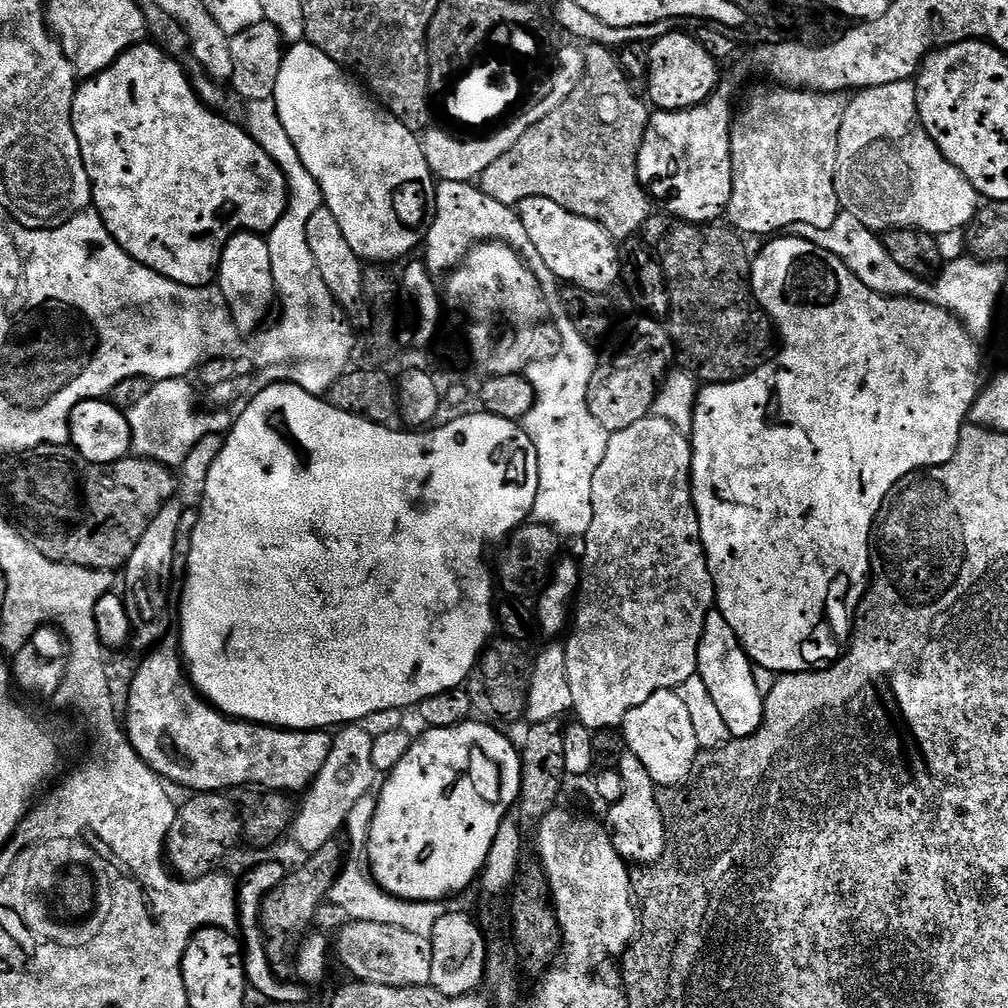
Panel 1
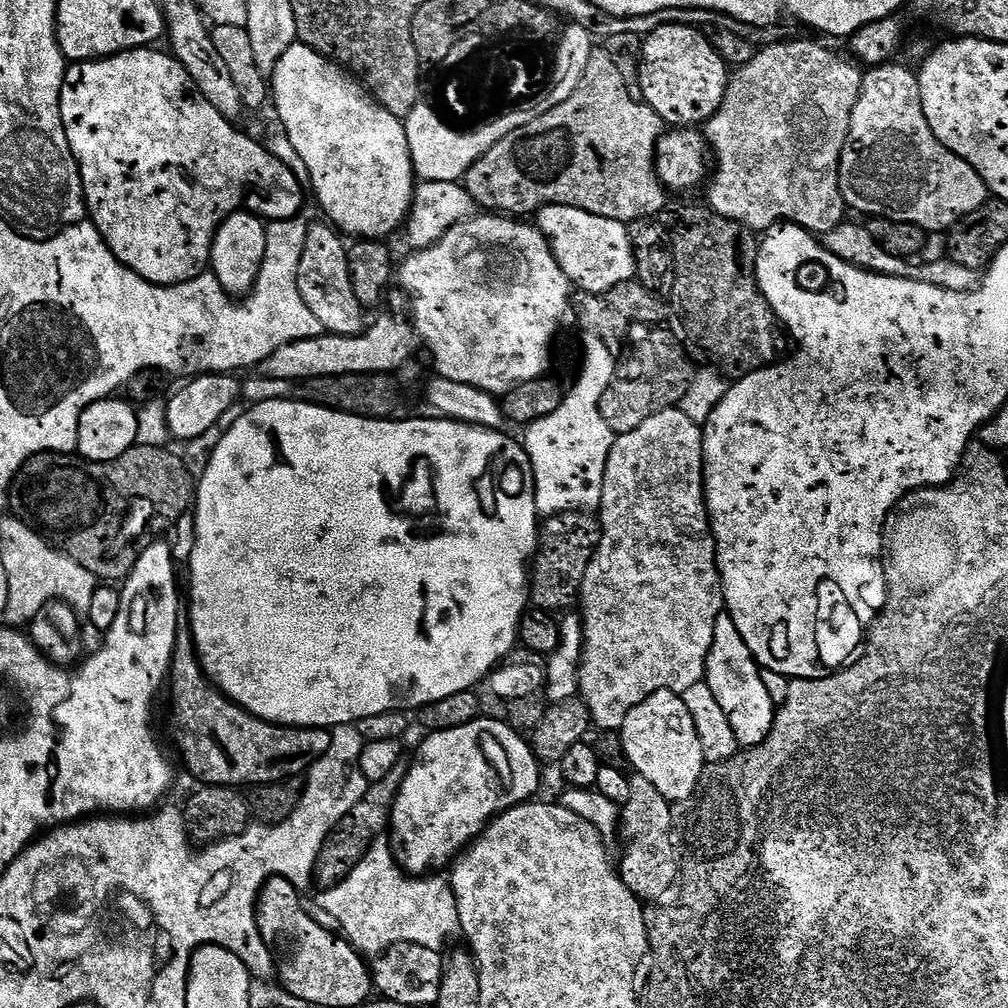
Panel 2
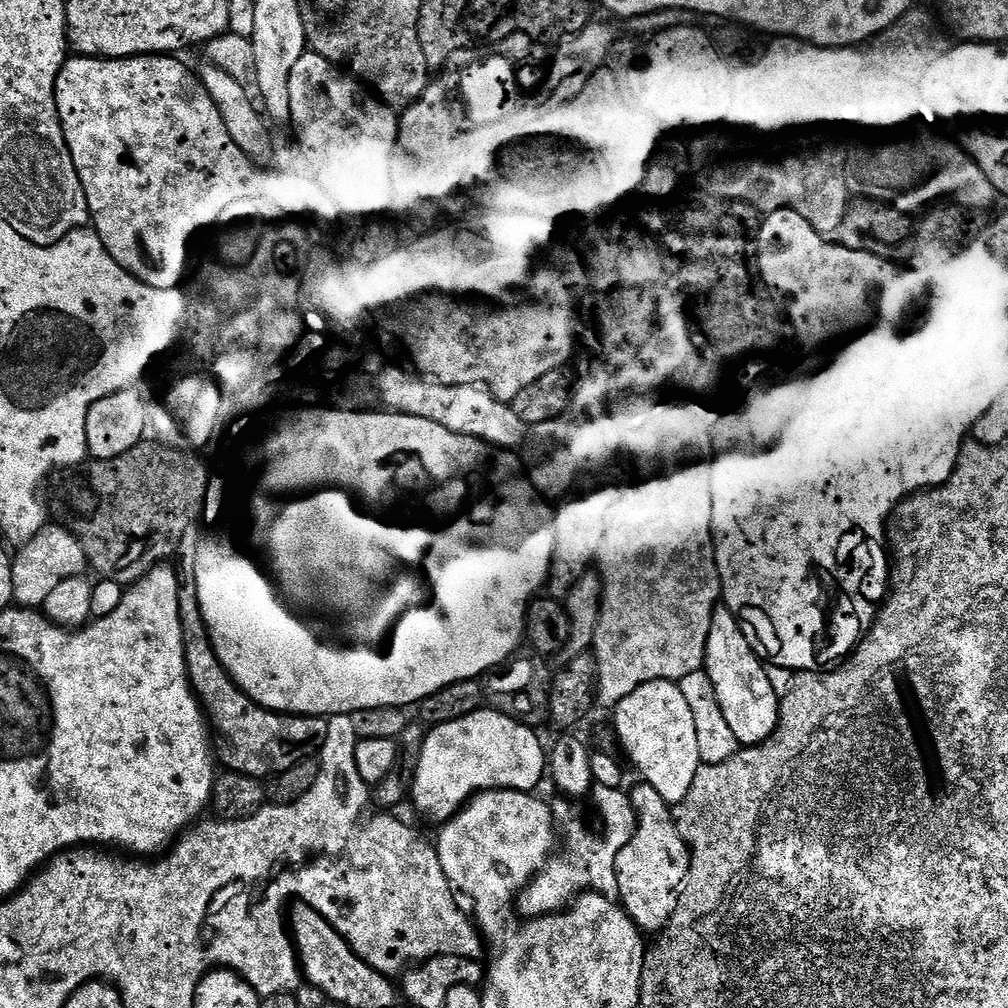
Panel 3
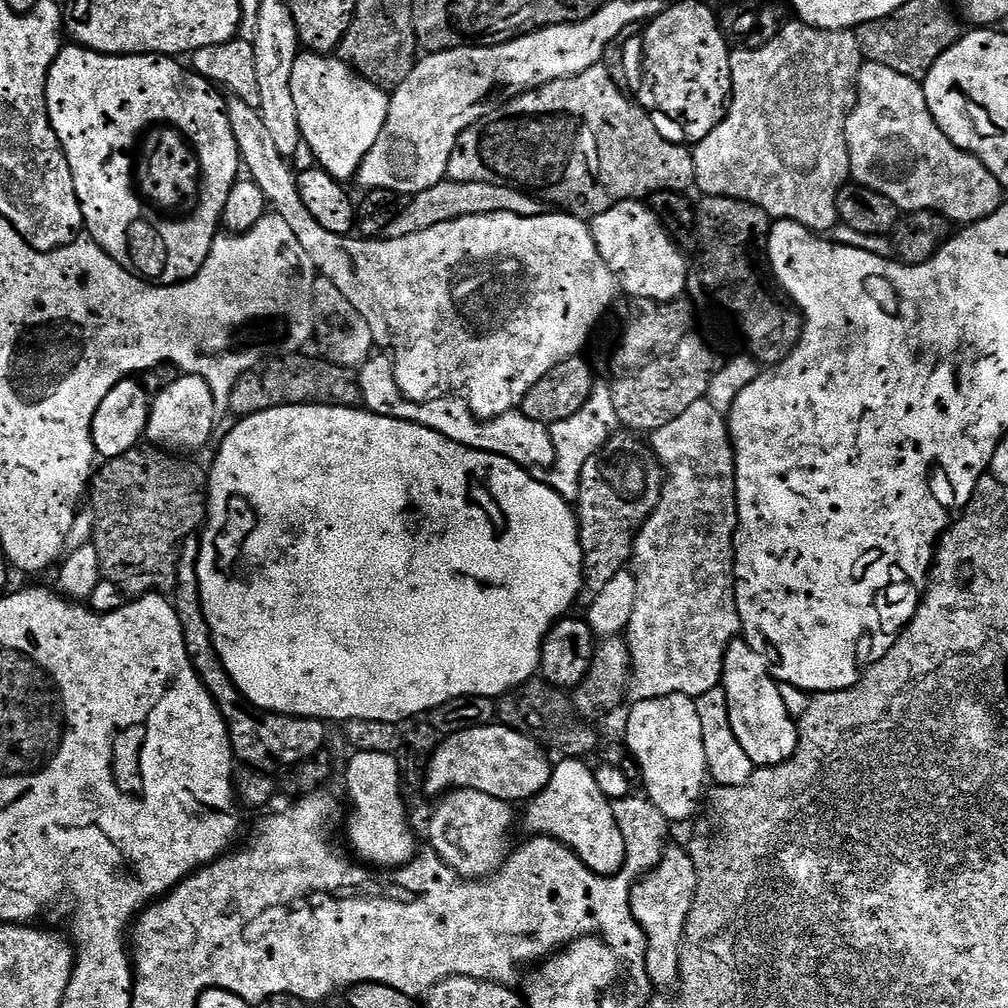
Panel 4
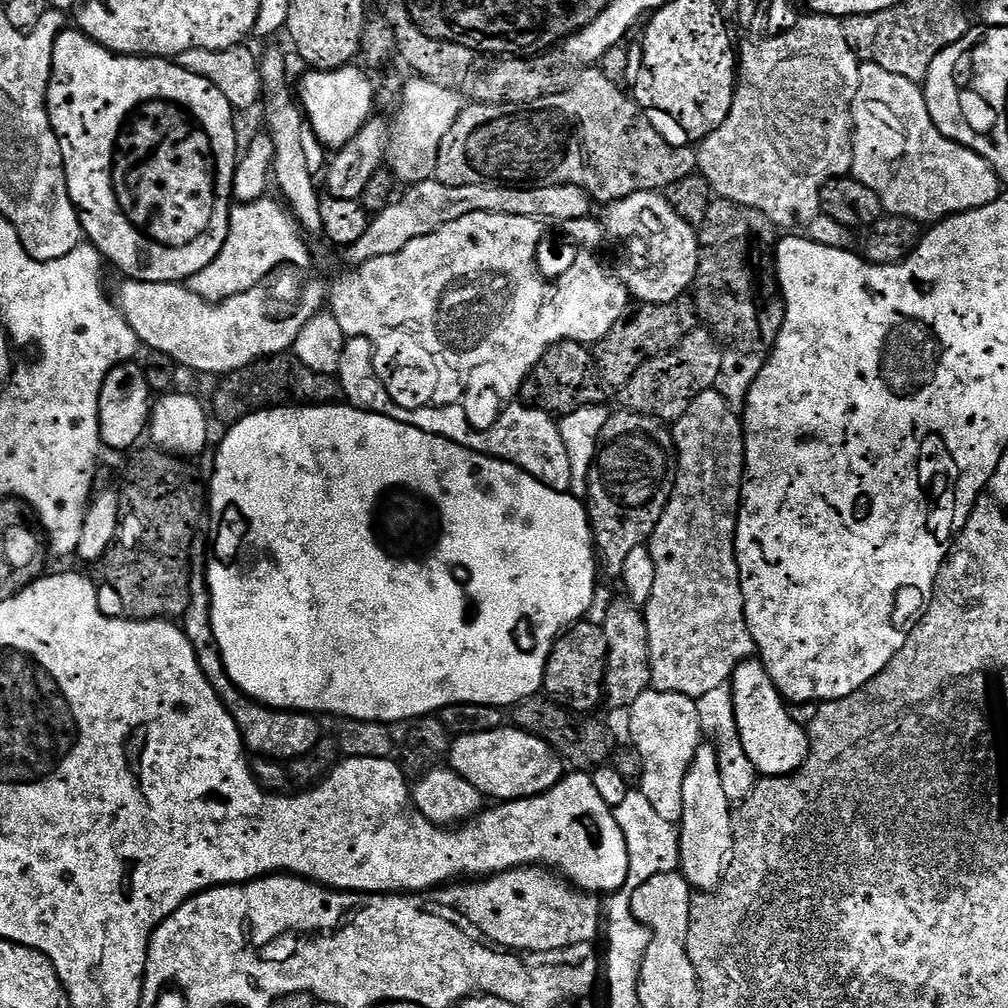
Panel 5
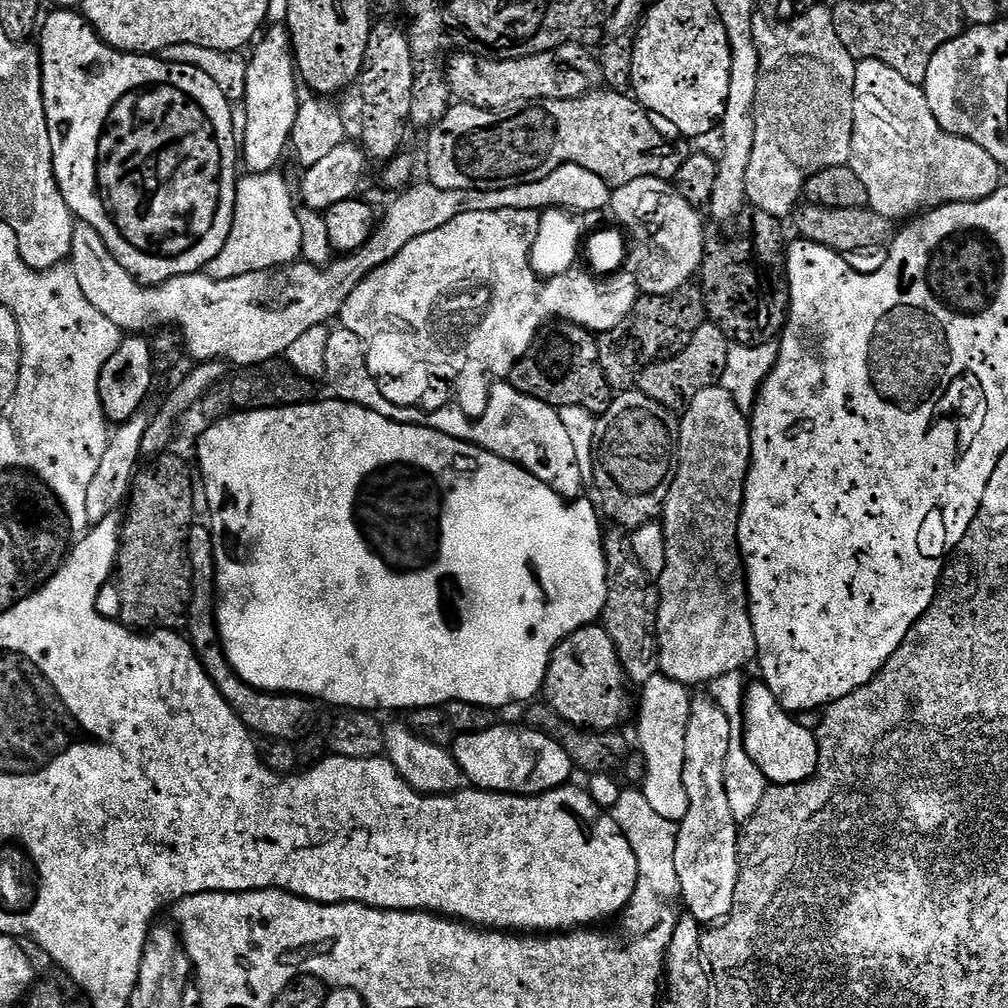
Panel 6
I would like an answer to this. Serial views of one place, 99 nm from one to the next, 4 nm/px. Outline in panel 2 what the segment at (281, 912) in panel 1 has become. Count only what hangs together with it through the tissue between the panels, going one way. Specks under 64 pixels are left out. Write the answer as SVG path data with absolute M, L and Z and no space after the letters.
M404 758L395 763L394 769L380 780L373 781L366 794L355 804L353 810L350 810L346 817L336 823L336 827L327 836L324 848L320 851L316 862L314 880L316 884L319 884L319 889L332 889L338 883L345 881L369 851L371 842L387 831L391 823L393 804L409 767L409 761Z

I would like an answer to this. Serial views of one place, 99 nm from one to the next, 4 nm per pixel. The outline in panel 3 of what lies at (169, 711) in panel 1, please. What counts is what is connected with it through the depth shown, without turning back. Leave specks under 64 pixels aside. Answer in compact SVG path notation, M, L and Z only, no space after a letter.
M185 538L181 540L178 549L180 589L178 590L178 610L180 611L180 625L184 631L184 661L188 671L188 681L192 683L192 691L203 708L207 723L210 725L211 735L214 737L214 756L221 769L237 772L239 776L255 776L257 778L275 778L282 772L289 772L304 760L313 759L319 753L320 747L326 742L328 720L323 716L289 716L279 712L270 712L255 704L251 698L233 682L228 671L220 665L220 659L212 651L212 640L208 637L208 628L204 624L204 615L198 602L196 589L196 549L193 541Z

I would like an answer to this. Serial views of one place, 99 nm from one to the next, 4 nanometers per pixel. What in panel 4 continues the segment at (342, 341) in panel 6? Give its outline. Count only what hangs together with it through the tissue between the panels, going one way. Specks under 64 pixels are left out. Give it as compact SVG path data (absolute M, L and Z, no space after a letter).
M373 355L365 364L360 365L358 375L363 407L374 413L375 416L389 416L395 420L421 424L462 446L505 456L520 465L521 468L529 470L551 469L552 463L556 460L556 451L549 425L534 422L534 418L526 418L519 410L507 412L493 420L478 420L469 410L467 399L456 394L440 394L435 398L424 400L420 404L408 400L398 390L398 382L392 373L392 361L387 355Z

